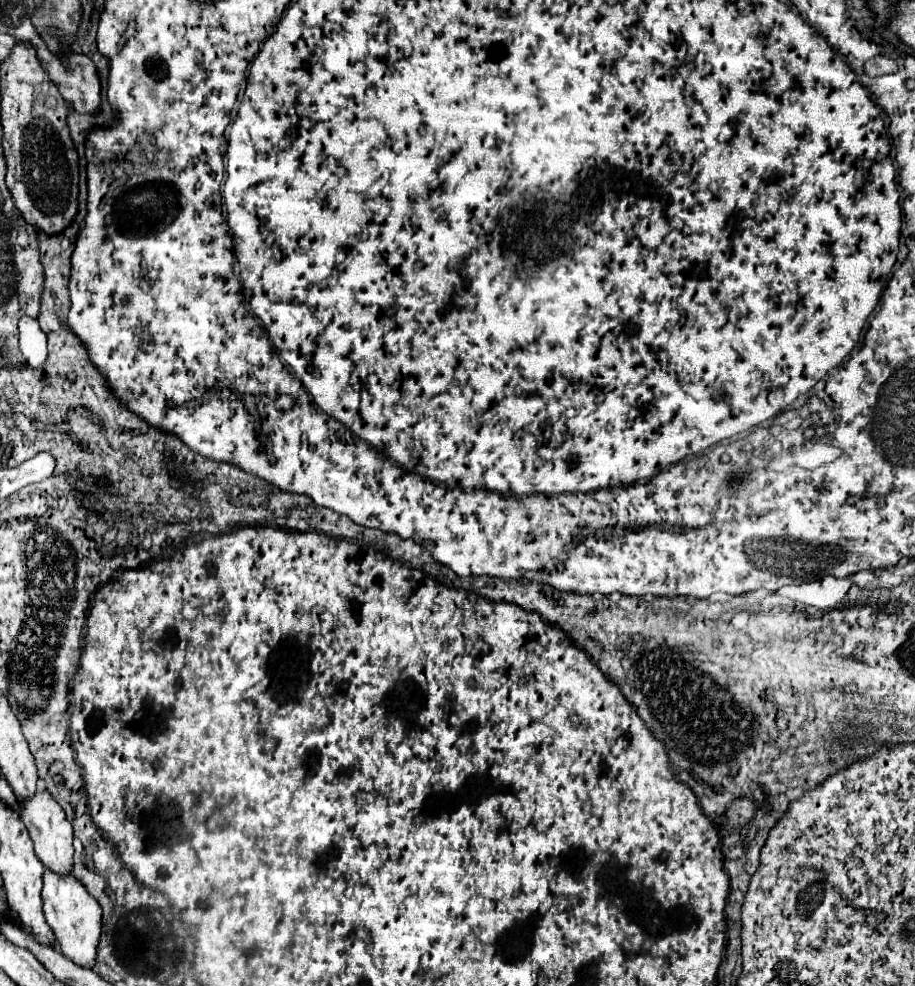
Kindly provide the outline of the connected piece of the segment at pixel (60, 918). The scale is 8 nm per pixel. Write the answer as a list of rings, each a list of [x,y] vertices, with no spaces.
[[[48,869],[44,873],[42,899],[44,899],[46,921],[52,927],[64,957],[74,961],[76,965],[94,967],[98,955],[100,931],[102,931],[102,909],[96,903],[96,899],[84,889],[84,885],[76,877],[58,877]]]

